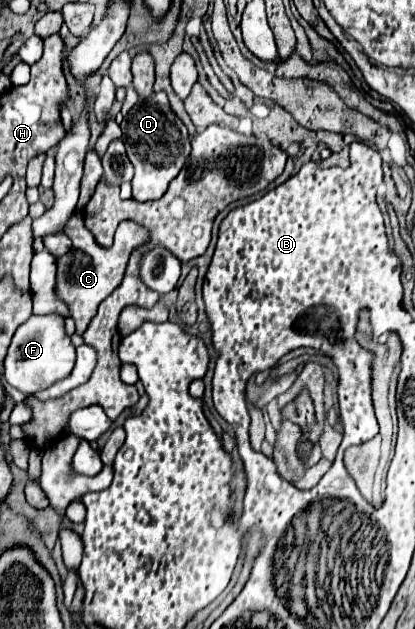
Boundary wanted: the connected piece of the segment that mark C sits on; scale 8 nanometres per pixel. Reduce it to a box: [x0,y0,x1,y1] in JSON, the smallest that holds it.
[57,213,149,335]

